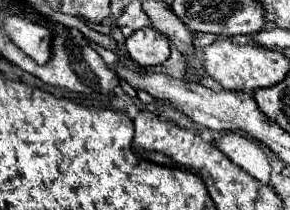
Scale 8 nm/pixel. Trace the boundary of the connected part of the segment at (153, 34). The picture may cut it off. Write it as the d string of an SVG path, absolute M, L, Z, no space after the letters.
M157 28L135 30L127 38L125 48L129 56L143 68L163 64L169 58L169 38Z

